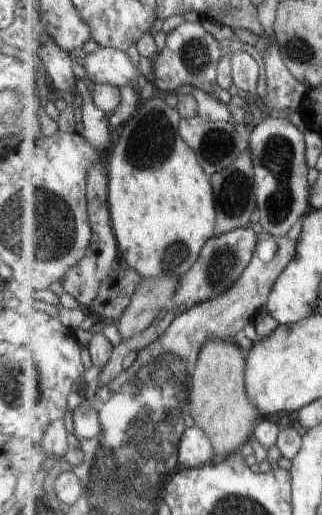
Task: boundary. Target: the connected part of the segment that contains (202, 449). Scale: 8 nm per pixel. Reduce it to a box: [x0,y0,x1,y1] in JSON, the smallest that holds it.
[178,426,217,468]

